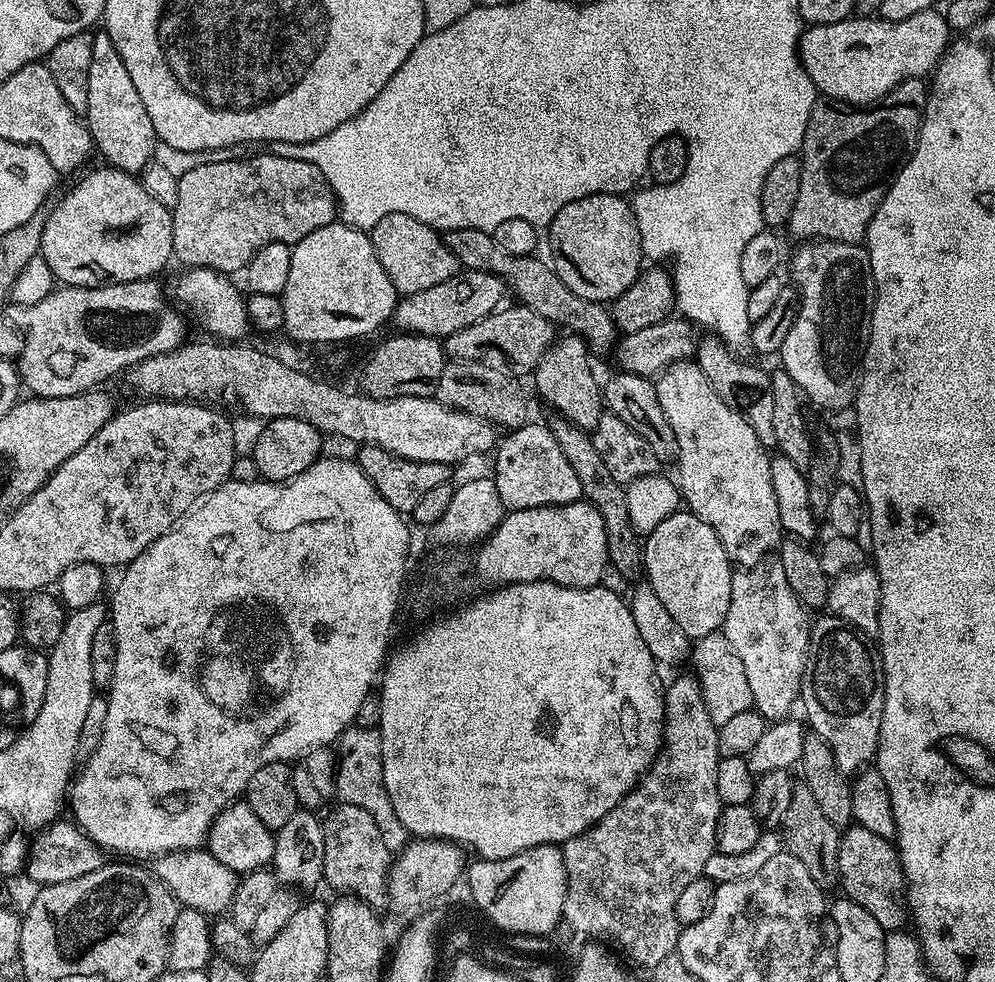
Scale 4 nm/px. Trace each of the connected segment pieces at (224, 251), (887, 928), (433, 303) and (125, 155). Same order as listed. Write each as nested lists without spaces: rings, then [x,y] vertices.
[[[292,154],[292,156],[252,156],[249,160],[212,160],[209,164],[193,163],[178,178],[178,202],[170,211],[174,230],[172,250],[175,259],[177,261],[180,259],[188,268],[213,268],[216,272],[233,274],[232,272],[238,271],[239,268],[240,271],[247,269],[250,258],[254,258],[254,254],[258,254],[262,246],[270,246],[270,242],[282,242],[291,246],[302,238],[306,238],[306,234],[314,234],[314,230],[333,223],[338,216],[338,205],[336,195],[332,193],[330,185],[325,182],[322,170],[318,170],[318,166],[310,162],[301,160],[299,155]]]
[[[853,823],[844,828],[841,831],[838,846],[838,874],[840,875],[839,887],[844,888],[843,895],[847,899],[858,902],[858,906],[862,906],[862,910],[867,910],[876,919],[878,926],[884,928],[885,933],[901,931],[909,923],[910,913],[904,871],[900,865],[900,854],[896,851],[895,843],[892,840],[878,838],[878,834],[866,830],[861,824]]]
[[[460,270],[456,275],[446,278],[446,282],[430,286],[430,290],[418,290],[418,294],[403,297],[396,305],[394,324],[397,324],[395,327],[401,332],[417,332],[423,336],[443,338],[466,326],[474,326],[474,322],[497,311],[501,307],[500,299],[504,292],[504,281],[493,272]]]
[[[97,32],[92,36],[90,46],[90,98],[86,113],[88,132],[92,135],[95,151],[101,152],[111,167],[119,172],[139,174],[145,166],[153,163],[156,155],[158,141],[154,122],[150,122],[150,114],[146,114],[146,106],[142,106],[142,97],[126,71],[122,54],[114,50],[114,42],[110,42],[107,32]]]

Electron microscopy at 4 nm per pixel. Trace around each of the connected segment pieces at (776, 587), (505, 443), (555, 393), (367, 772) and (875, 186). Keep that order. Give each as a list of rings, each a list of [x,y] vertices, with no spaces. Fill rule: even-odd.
[[[761,562],[732,573],[730,610],[726,610],[723,634],[734,654],[746,666],[752,703],[768,722],[785,719],[802,696],[804,663],[808,660],[809,613],[786,582],[779,562]]]
[[[527,422],[513,428],[508,436],[499,441],[494,449],[496,456],[496,473],[494,479],[498,498],[505,509],[541,508],[555,504],[569,504],[581,499],[584,495],[582,482],[578,482],[578,474],[574,474],[574,466],[566,462],[566,454],[562,454],[562,446],[554,438],[551,427]]]
[[[564,334],[553,340],[546,354],[542,354],[534,373],[536,392],[556,411],[555,415],[585,430],[596,428],[605,411],[602,384],[599,379],[596,381],[588,356],[590,349],[579,336]]]
[[[353,724],[340,736],[339,748],[340,754],[338,752],[335,767],[335,795],[337,799],[343,804],[360,806],[366,810],[377,823],[378,831],[383,836],[383,842],[386,843],[388,852],[398,854],[408,843],[410,833],[398,821],[398,814],[395,814],[390,796],[386,792],[379,729]]]
[[[818,102],[810,110],[810,122],[806,126],[804,141],[798,153],[800,169],[802,170],[802,186],[798,186],[798,202],[794,202],[794,210],[790,214],[786,225],[787,231],[792,231],[797,236],[797,241],[811,242],[814,240],[837,240],[847,244],[860,244],[867,237],[868,227],[882,202],[882,198],[887,194],[888,188],[892,185],[892,178],[896,175],[901,164],[912,155],[916,148],[916,139],[920,133],[920,121],[922,112],[919,107],[912,104],[888,104],[881,103],[879,106],[841,106],[836,102]]]

